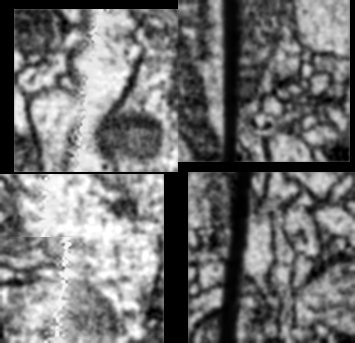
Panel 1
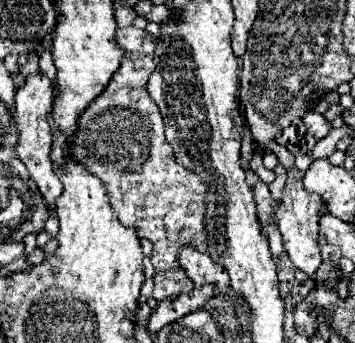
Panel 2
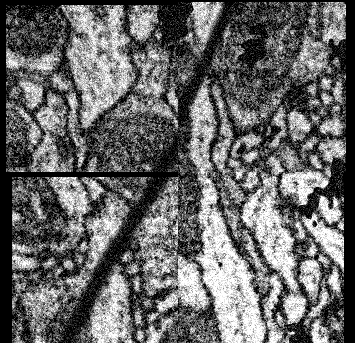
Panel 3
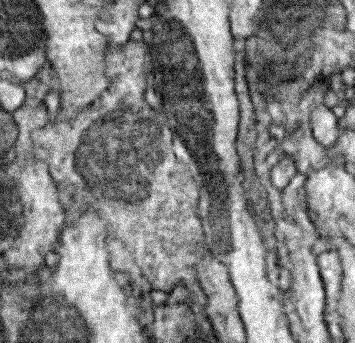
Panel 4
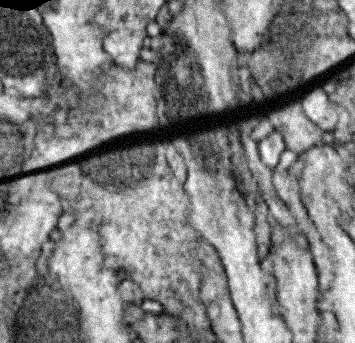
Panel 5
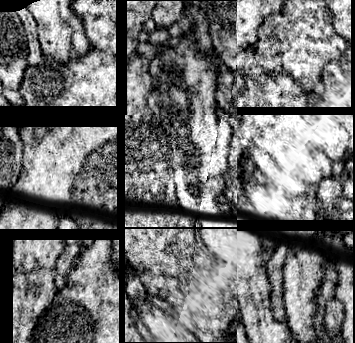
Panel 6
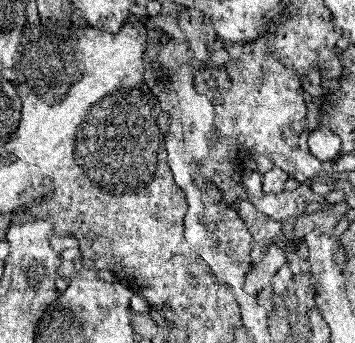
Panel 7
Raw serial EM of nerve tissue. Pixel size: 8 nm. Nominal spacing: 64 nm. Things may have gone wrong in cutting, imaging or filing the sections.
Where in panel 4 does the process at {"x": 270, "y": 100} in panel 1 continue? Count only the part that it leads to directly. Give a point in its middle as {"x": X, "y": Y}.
{"x": 323, "y": 122}

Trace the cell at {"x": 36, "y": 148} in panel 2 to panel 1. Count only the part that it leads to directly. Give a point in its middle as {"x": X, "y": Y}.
{"x": 52, "y": 112}

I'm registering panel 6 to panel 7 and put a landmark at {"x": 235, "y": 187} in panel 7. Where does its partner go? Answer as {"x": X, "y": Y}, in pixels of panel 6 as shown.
{"x": 238, "y": 195}

